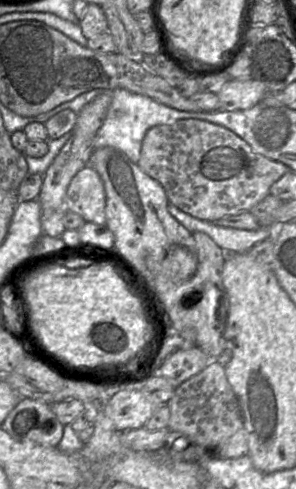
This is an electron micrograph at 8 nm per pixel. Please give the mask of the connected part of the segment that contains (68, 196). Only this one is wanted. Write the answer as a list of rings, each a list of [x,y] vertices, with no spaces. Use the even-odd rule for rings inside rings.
[[[86,165],[72,178],[64,196],[64,207],[82,216],[86,222],[105,224],[105,206],[106,197],[103,181],[92,166]]]

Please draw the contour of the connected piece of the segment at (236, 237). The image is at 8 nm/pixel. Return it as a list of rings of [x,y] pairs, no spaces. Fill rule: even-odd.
[[[170,202],[168,210],[189,231],[209,235],[227,254],[247,252],[255,244],[274,238],[277,231],[274,226],[260,226],[256,230],[219,226],[212,221],[196,218]]]

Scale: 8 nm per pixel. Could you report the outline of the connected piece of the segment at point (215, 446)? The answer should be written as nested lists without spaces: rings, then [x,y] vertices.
[[[219,359],[212,360],[201,372],[181,383],[168,406],[171,411],[169,429],[186,434],[194,444],[213,451],[221,458],[249,454],[240,403]]]

